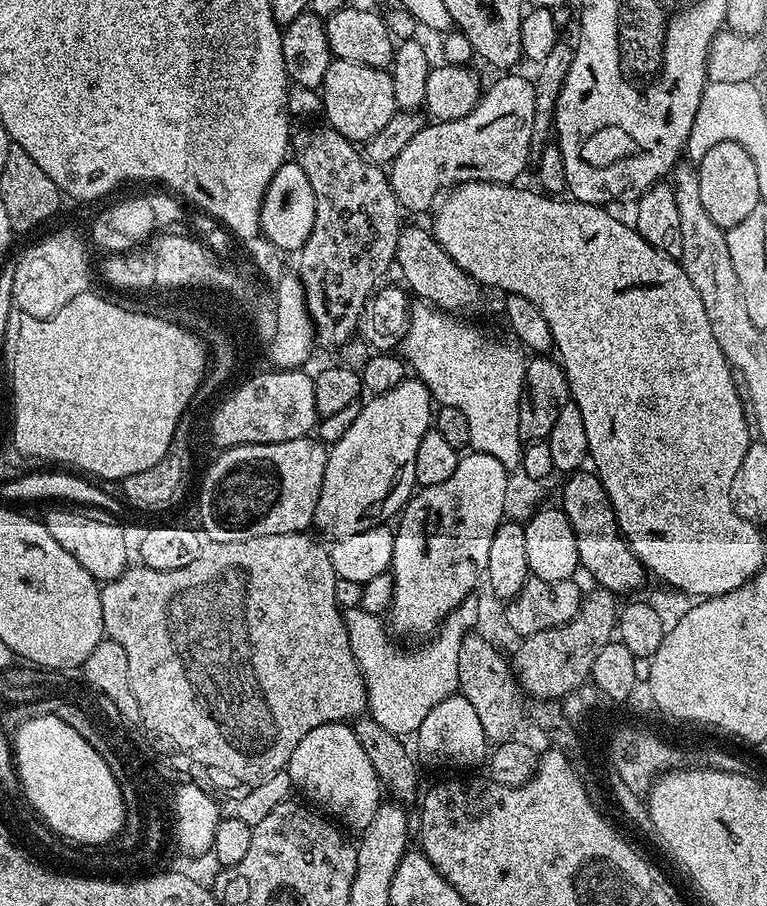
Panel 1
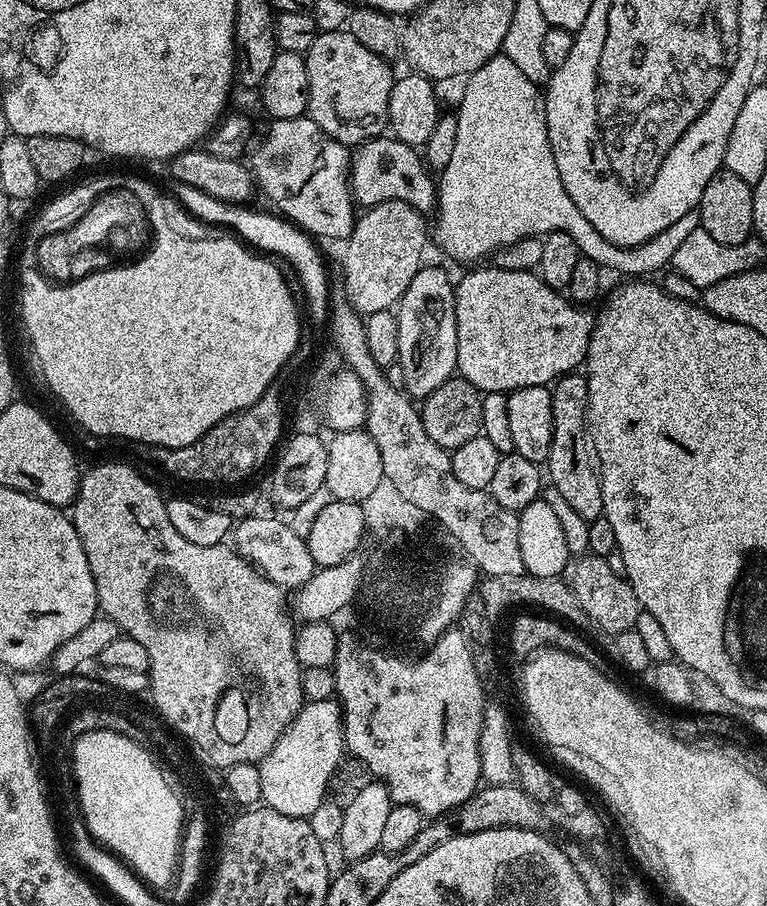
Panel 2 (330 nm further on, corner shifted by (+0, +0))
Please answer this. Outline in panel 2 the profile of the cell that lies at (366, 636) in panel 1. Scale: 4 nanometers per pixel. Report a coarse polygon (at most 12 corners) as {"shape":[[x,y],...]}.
{"shape":[[307,701],[258,765],[263,803],[312,818],[345,752],[341,705]]}

